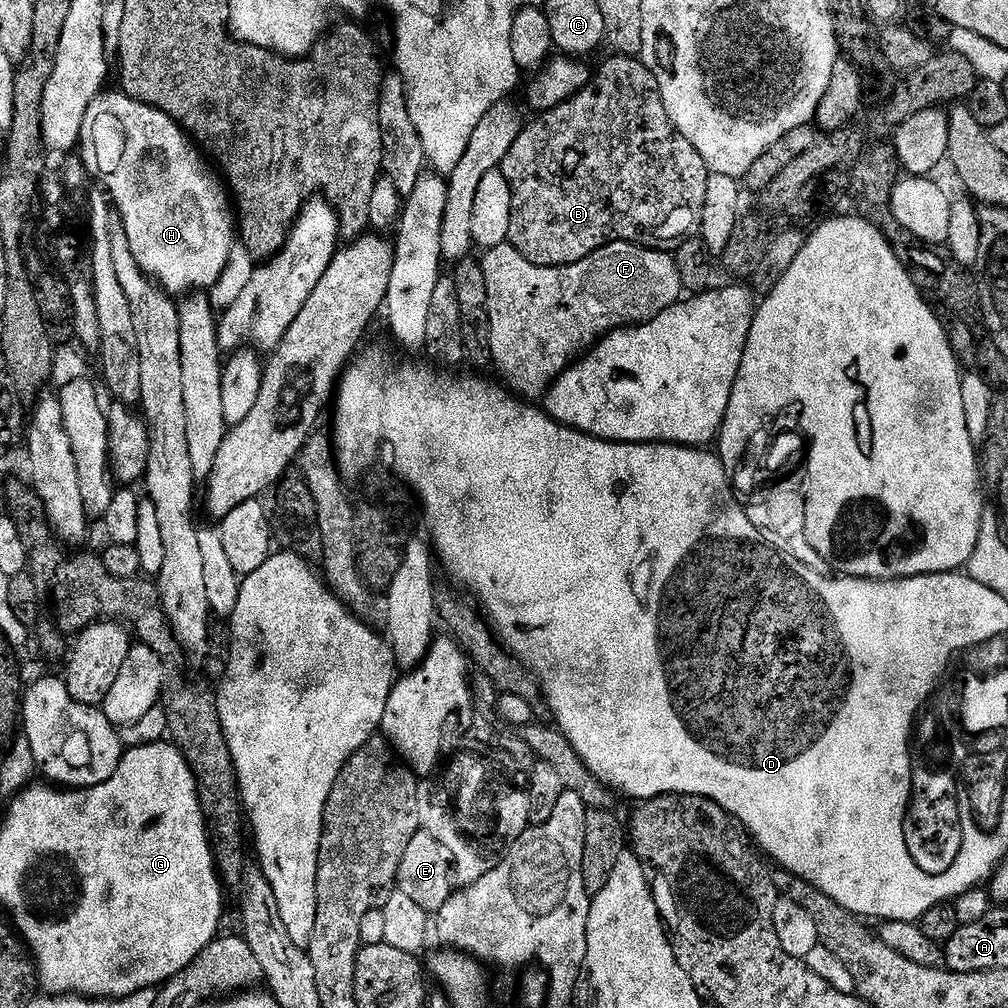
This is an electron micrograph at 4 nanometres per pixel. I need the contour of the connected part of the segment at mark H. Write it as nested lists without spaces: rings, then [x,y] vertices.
[[[105,90],[94,98],[94,102],[90,102],[90,110],[86,110],[86,118],[82,122],[78,155],[84,162],[85,173],[89,177],[96,176],[97,182],[101,184],[97,185],[106,193],[115,215],[118,217],[118,224],[120,222],[124,227],[122,235],[125,242],[128,243],[130,254],[134,254],[134,262],[138,262],[141,270],[148,273],[149,277],[173,298],[200,294],[214,287],[218,278],[222,278],[222,270],[226,270],[226,262],[230,258],[234,247],[234,237],[238,232],[238,224],[234,219],[234,204],[230,199],[225,181],[211,167],[204,168],[206,160],[200,149],[188,139],[187,134],[165,112],[159,112],[157,108],[151,108],[142,102],[132,100],[125,92]]]

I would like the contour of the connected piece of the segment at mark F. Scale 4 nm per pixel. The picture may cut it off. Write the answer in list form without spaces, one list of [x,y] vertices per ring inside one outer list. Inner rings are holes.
[[[628,240],[604,244],[594,250],[594,254],[582,258],[582,262],[561,268],[538,266],[522,258],[515,246],[507,242],[487,249],[483,253],[482,263],[490,314],[492,364],[504,375],[503,383],[515,395],[532,402],[539,401],[557,376],[572,367],[609,332],[645,324],[647,320],[662,314],[662,310],[678,303],[684,292],[678,278],[676,257],[671,251],[656,246],[632,244]]]

